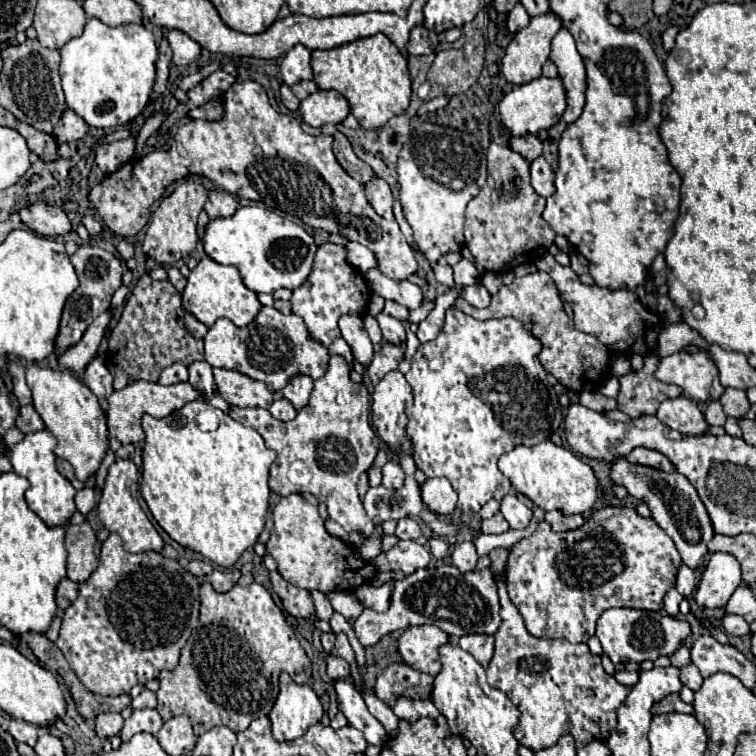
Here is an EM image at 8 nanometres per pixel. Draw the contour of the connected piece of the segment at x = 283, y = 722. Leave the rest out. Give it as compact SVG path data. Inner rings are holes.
M286 671L280 673L280 693L270 711L272 733L276 741L292 741L302 737L310 725L318 723L324 707L308 685L298 685Z

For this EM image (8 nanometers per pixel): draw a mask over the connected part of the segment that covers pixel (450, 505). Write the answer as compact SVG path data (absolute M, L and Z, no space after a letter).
M446 477L426 479L422 485L422 499L438 515L450 515L456 509L456 491Z

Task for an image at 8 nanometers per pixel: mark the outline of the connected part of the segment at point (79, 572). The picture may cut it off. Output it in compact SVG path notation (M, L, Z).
M86 521L80 525L68 525L64 545L68 551L66 559L68 577L76 583L84 583L98 567L98 559L94 555L96 535L92 527Z

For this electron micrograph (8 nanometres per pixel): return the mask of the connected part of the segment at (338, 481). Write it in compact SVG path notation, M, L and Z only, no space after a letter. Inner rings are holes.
M330 355L330 363L328 363L328 369L326 369L326 375L320 377L318 381L314 381L314 391L312 391L312 397L310 397L310 403L306 407L302 407L298 411L298 415L284 423L284 421L278 421L274 419L274 415L270 415L268 409L262 409L262 407L252 407L252 409L244 409L244 407L234 407L230 405L228 409L228 415L252 429L256 429L262 439L266 441L266 447L276 451L278 457L276 461L272 463L270 467L270 489L278 495L290 495L290 493L310 493L314 497L320 499L320 503L324 503L328 507L328 515L332 521L336 521L338 525L342 525L348 533L360 533L364 539L370 539L374 535L374 523L372 519L366 515L364 507L362 507L362 501L358 497L358 477L370 469L370 465L374 463L374 457L378 453L378 447L380 447L380 439L376 435L376 431L372 429L370 425L370 395L368 395L368 389L364 383L354 383L350 379L350 363L342 357L342 355ZM298 459L304 459L306 467L310 469L310 483L306 485L296 485L290 481L288 477L288 471L290 471L290 465Z

